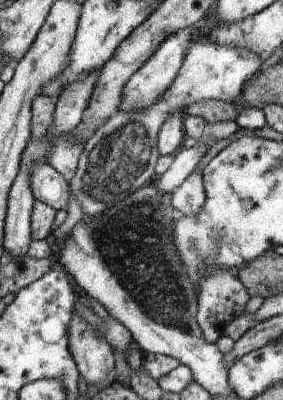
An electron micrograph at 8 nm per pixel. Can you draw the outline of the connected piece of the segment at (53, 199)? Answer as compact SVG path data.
M36 162L29 171L30 185L36 200L50 204L58 209L69 206L71 187L48 162Z

